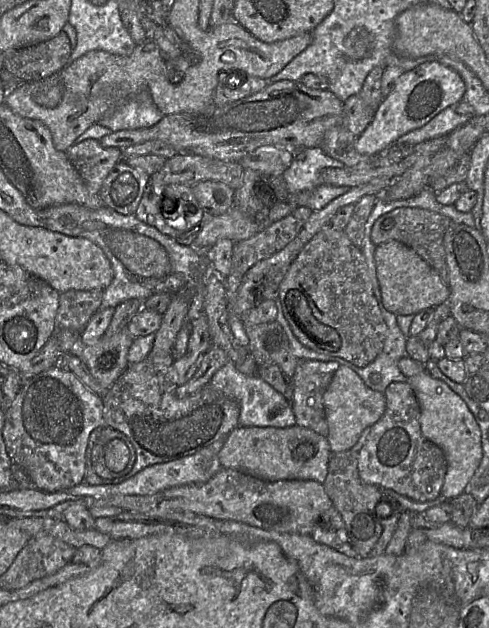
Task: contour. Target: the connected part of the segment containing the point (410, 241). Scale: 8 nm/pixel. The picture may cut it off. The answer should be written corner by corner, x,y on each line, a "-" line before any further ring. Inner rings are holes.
397,208
382,215
374,224
371,240
378,246
388,241
399,241
423,258
449,287
449,274
443,245
444,234
453,221
448,217
421,208

